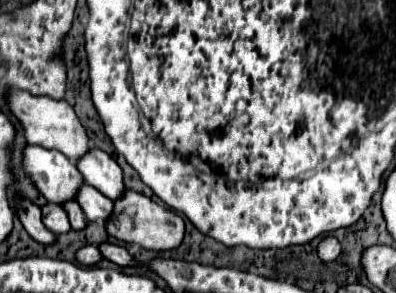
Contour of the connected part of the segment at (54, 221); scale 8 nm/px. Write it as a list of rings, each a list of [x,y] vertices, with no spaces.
[[[45,204],[41,208],[41,214],[43,214],[45,228],[51,230],[53,234],[63,234],[63,232],[69,232],[71,230],[63,206],[59,206],[59,204]]]

